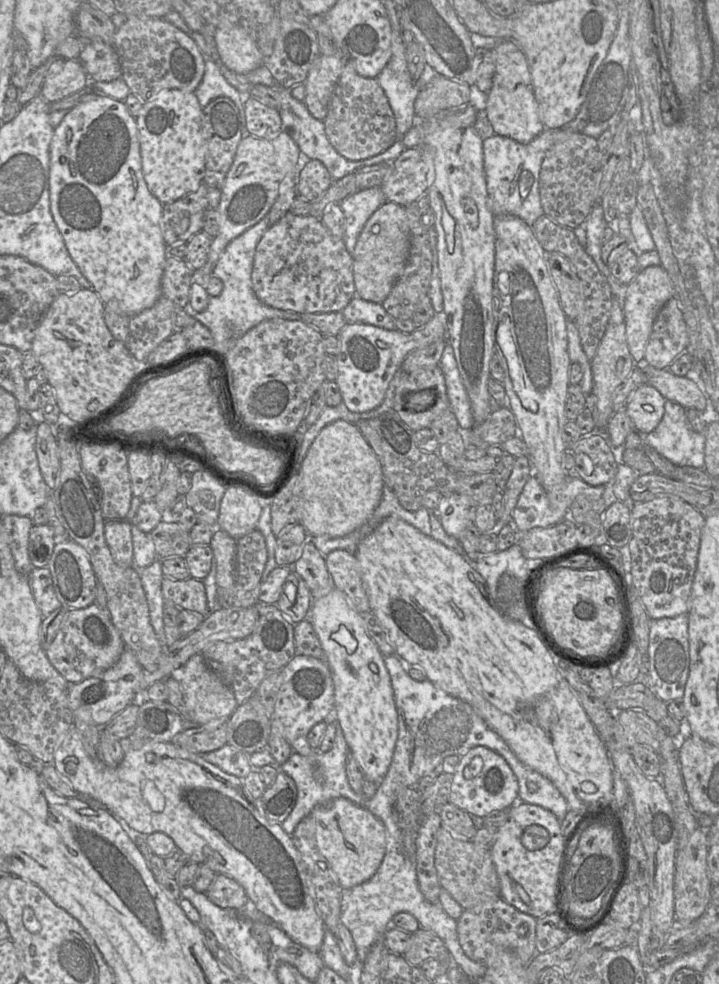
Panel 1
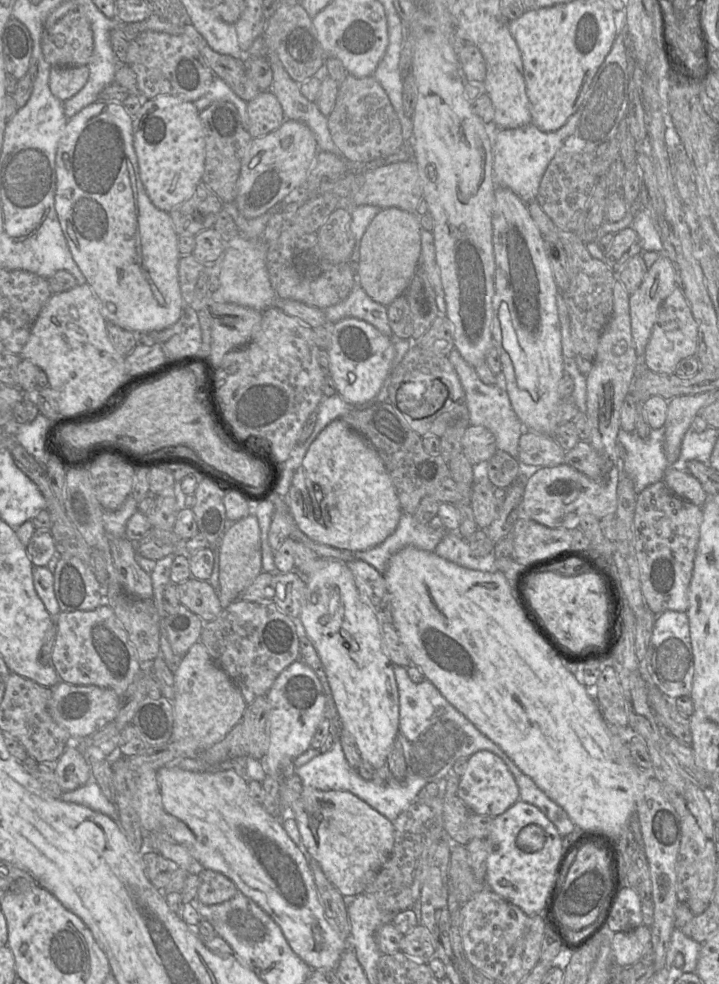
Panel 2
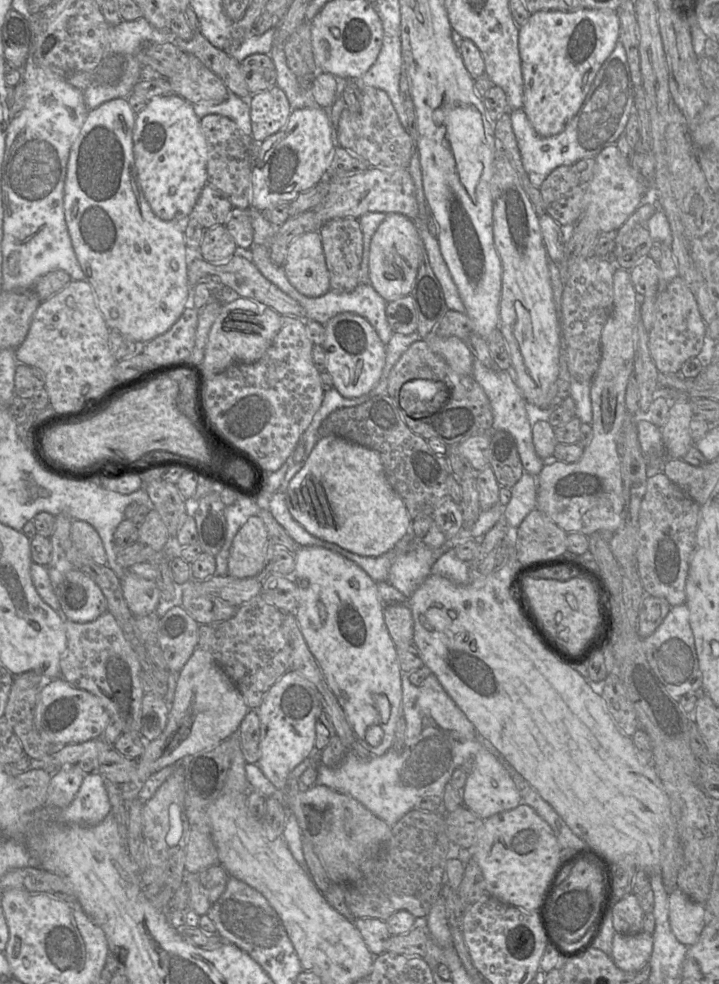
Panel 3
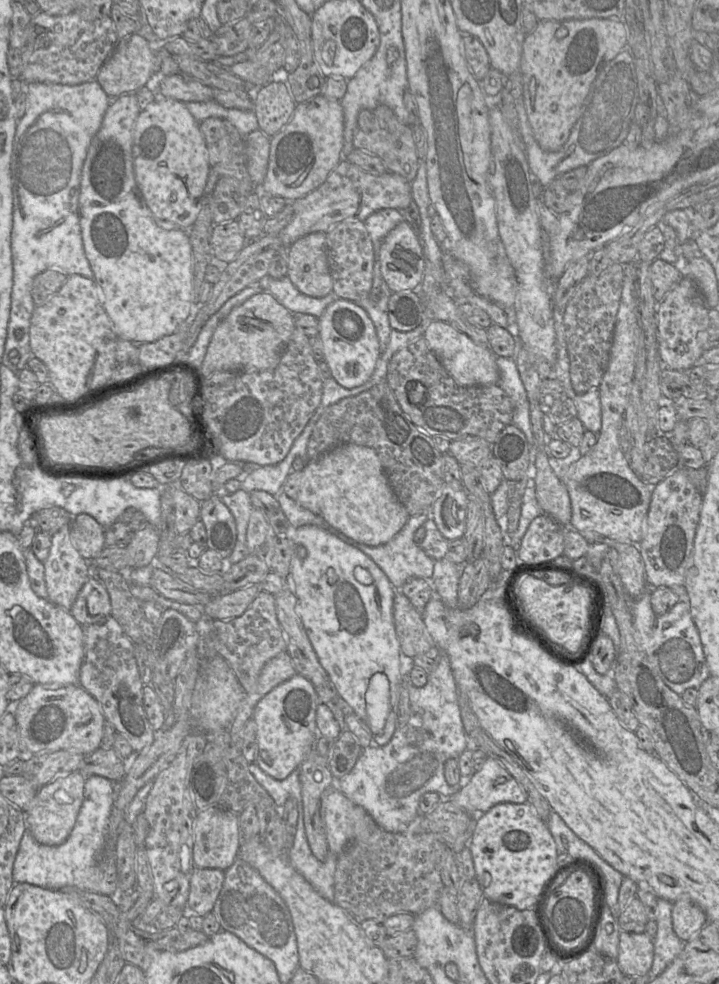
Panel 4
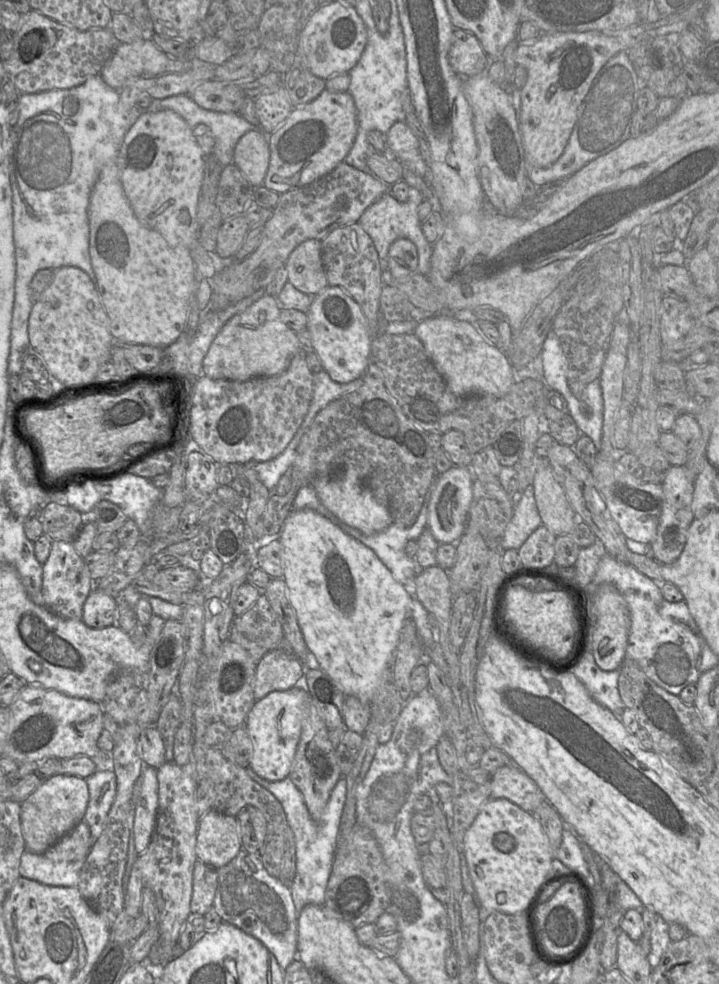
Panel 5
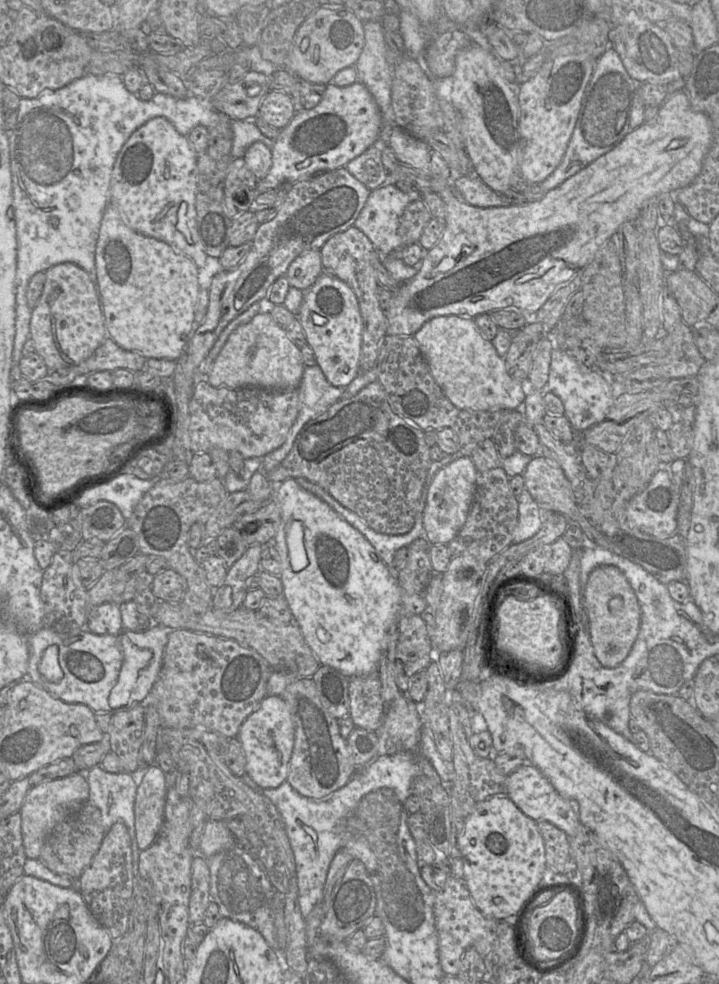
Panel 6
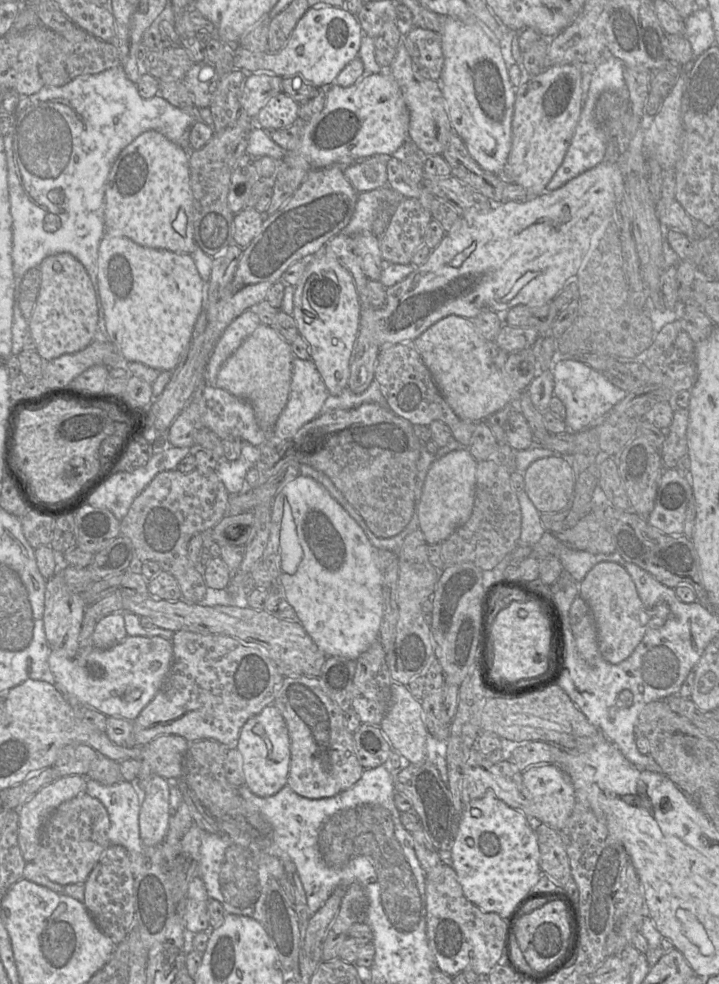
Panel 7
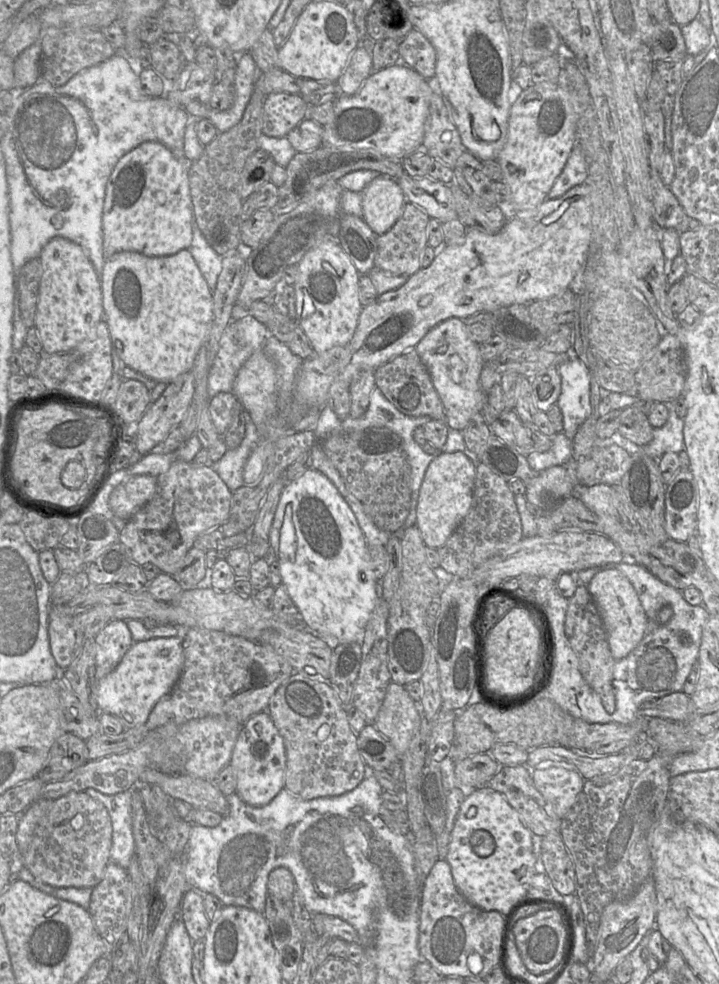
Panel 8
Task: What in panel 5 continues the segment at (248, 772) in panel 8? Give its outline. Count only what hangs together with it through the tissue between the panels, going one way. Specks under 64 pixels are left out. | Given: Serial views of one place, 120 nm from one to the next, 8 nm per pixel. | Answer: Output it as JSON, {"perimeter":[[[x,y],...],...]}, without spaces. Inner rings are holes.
{"perimeter":[[[301,682],[291,689],[269,693],[264,698],[255,701],[249,710],[244,723],[252,742],[249,767],[261,778],[274,782],[289,777],[300,739],[307,697],[308,691]]]}

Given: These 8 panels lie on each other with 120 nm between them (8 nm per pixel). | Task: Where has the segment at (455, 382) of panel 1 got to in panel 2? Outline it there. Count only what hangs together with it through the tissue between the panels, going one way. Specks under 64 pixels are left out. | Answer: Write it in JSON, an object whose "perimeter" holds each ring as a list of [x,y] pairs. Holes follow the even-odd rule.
{"perimeter":[[[454,348],[450,352],[448,359],[455,368],[465,391],[470,416],[470,425],[487,428],[495,437],[497,449],[518,459],[519,439],[524,432],[525,427],[513,410],[507,391],[501,390],[496,384],[486,385],[481,382],[475,368],[470,366],[462,358],[457,349]]]}

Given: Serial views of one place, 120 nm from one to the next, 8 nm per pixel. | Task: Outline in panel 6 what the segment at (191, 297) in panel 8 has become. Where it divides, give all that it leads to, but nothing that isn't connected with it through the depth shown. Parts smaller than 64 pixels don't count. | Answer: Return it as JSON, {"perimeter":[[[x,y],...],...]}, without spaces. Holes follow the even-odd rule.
{"perimeter":[[[110,204],[104,211],[100,225],[100,231],[95,250],[95,266],[100,296],[103,303],[103,314],[105,317],[105,327],[108,337],[112,338],[120,347],[125,350],[137,352],[143,357],[150,359],[168,359],[176,361],[186,348],[193,331],[195,330],[194,312],[199,293],[198,272],[199,268],[188,256],[176,253],[168,243],[156,238],[144,236],[130,229],[122,221],[118,211]]]}

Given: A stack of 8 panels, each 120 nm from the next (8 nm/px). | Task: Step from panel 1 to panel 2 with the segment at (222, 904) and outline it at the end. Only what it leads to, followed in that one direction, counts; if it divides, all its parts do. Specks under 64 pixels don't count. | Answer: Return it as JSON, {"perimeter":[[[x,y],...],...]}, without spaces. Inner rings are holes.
{"perimeter":[[[203,869],[199,874],[200,886],[196,900],[204,905],[220,904],[234,897],[236,885],[222,873]]]}

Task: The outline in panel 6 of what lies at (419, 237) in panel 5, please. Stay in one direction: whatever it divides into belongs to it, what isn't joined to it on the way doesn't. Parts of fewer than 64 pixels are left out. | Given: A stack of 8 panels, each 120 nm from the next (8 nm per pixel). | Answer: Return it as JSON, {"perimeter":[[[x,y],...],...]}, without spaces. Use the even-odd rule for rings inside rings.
{"perimeter":[[[385,183],[371,190],[353,226],[361,230],[378,252],[389,255],[400,251],[402,241],[397,233],[400,217],[406,206],[421,199],[419,190],[400,191],[395,184]]]}

